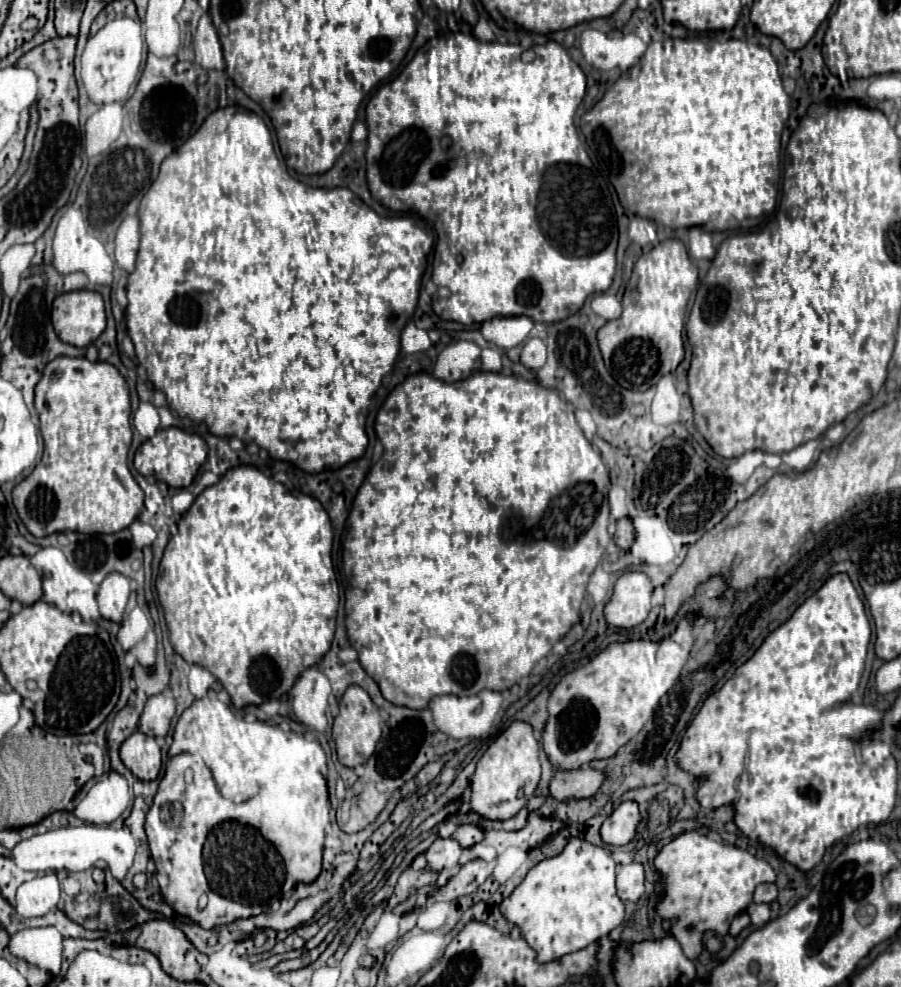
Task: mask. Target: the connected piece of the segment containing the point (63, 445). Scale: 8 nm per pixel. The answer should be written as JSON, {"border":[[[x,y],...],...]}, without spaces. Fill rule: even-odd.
{"border":[[[58,356],[46,366],[44,376],[40,378],[40,382],[36,386],[36,402],[34,404],[36,404],[36,412],[40,416],[40,432],[44,436],[46,448],[44,448],[44,456],[42,456],[40,464],[34,468],[34,472],[24,482],[20,482],[14,488],[14,494],[12,494],[18,516],[26,524],[28,532],[32,536],[42,538],[42,536],[50,536],[54,532],[66,532],[66,530],[82,532],[82,534],[114,534],[114,532],[120,532],[120,530],[128,528],[140,516],[140,512],[144,508],[144,492],[128,470],[128,450],[130,450],[130,442],[132,442],[132,426],[130,426],[130,412],[132,410],[130,410],[130,390],[128,390],[128,384],[126,384],[124,376],[108,362],[90,362],[86,358]]]}

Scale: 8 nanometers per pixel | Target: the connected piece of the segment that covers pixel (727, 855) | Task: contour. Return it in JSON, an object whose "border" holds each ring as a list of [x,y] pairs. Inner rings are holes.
{"border":[[[684,832],[674,838],[658,852],[654,864],[664,876],[664,896],[658,904],[658,914],[666,920],[676,920],[672,936],[682,944],[682,950],[690,960],[703,951],[706,930],[724,936],[734,916],[752,904],[756,884],[776,880],[774,869],[765,860],[700,832]]]}

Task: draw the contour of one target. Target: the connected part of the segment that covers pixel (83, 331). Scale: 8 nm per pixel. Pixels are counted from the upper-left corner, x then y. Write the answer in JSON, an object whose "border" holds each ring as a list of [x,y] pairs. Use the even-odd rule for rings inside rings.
{"border":[[[76,290],[58,296],[52,306],[52,324],[62,342],[86,348],[106,328],[102,296],[92,290]]]}

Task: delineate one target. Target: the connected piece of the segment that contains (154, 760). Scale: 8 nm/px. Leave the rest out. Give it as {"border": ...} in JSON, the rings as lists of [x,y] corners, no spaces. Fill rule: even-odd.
{"border":[[[134,732],[120,748],[120,758],[126,768],[140,780],[156,780],[162,768],[160,746],[152,736]]]}

